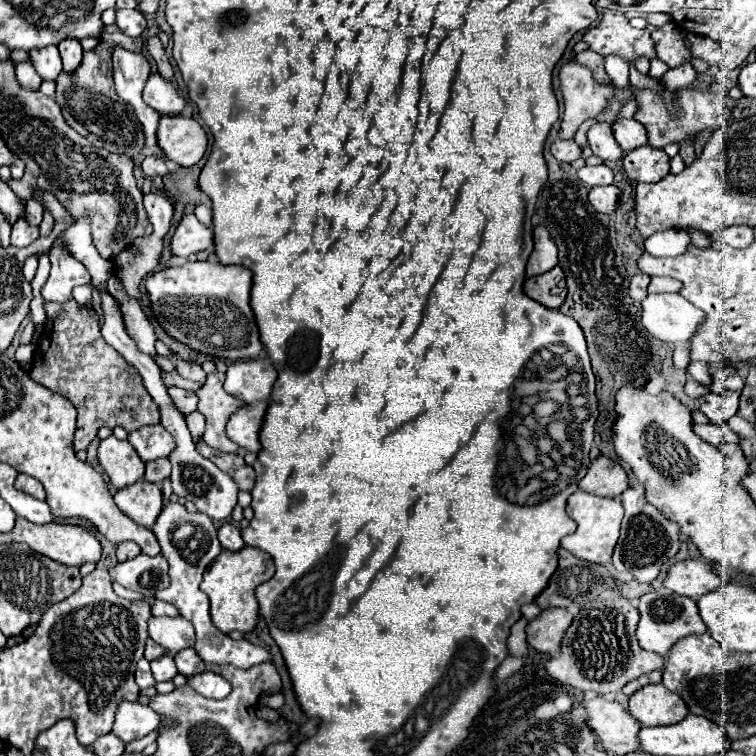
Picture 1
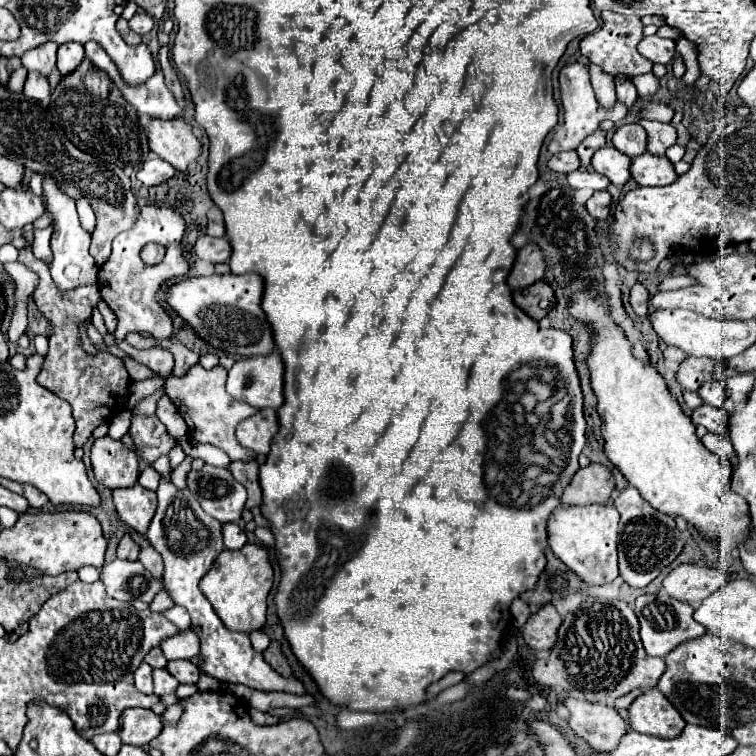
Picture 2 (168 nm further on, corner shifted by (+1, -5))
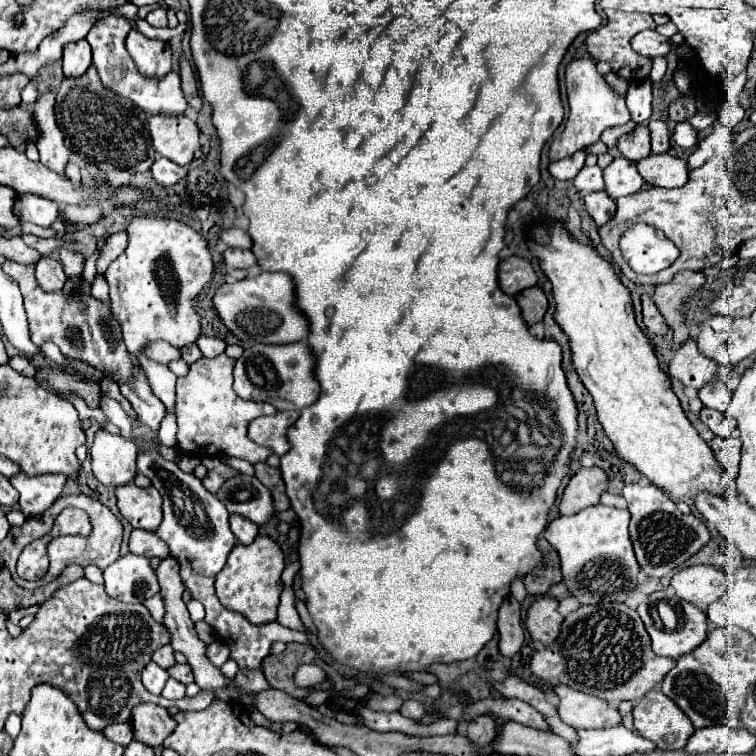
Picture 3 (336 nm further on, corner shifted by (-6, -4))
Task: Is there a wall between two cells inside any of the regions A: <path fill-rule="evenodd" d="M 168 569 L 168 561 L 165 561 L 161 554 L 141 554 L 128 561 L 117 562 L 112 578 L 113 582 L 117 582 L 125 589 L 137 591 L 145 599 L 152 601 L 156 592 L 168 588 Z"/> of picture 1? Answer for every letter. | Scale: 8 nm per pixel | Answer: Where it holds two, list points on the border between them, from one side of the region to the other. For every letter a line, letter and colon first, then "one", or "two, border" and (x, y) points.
A: one

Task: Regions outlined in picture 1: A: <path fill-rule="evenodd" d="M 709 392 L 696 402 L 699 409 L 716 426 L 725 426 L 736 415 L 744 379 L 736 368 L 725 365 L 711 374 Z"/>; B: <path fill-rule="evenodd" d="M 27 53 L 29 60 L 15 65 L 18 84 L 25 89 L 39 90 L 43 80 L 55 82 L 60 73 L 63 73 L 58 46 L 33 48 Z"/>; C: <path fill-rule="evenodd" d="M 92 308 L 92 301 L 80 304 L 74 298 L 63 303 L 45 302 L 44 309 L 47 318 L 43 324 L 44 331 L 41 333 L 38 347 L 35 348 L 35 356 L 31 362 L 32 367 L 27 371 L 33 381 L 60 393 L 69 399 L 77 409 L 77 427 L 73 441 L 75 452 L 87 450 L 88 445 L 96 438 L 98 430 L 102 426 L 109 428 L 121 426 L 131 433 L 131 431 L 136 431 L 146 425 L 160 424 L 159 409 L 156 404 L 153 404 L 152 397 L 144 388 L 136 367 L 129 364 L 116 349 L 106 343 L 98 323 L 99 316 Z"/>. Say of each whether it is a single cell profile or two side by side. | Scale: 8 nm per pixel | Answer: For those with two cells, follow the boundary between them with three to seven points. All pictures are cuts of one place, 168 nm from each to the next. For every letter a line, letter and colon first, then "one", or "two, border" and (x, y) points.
A: two, border (709, 392), (723, 393), (727, 390), (740, 392)
B: two, border (29, 59), (35, 72), (42, 80)
C: one

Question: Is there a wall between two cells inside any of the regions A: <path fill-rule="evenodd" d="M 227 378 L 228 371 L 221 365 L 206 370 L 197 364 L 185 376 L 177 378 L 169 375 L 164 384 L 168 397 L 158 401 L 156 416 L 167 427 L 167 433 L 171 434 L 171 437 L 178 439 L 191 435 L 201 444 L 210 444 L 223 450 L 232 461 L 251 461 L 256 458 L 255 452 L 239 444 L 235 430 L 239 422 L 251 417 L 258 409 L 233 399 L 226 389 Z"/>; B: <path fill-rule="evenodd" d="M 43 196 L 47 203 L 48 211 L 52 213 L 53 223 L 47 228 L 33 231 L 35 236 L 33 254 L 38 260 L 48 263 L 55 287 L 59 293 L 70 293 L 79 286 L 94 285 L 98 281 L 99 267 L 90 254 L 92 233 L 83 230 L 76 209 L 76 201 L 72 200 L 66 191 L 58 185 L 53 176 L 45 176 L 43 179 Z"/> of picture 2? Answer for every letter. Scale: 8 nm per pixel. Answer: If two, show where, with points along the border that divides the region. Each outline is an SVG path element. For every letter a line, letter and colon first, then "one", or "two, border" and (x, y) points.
A: two, border (168, 396), (186, 423), (188, 434)
B: two, border (53, 222), (49, 241), (51, 250), (51, 260), (49, 263)

